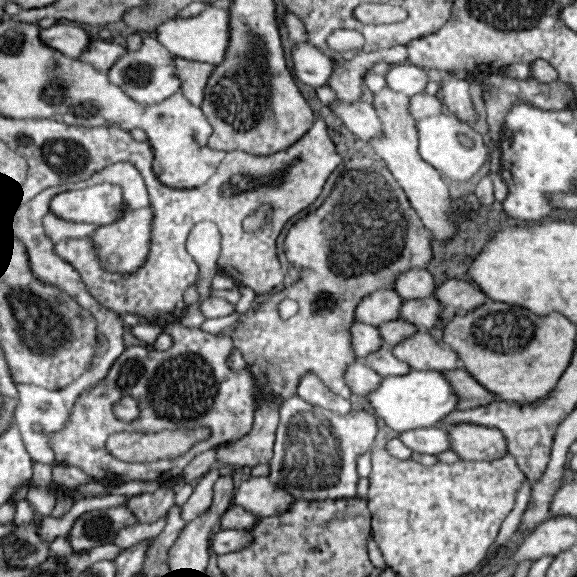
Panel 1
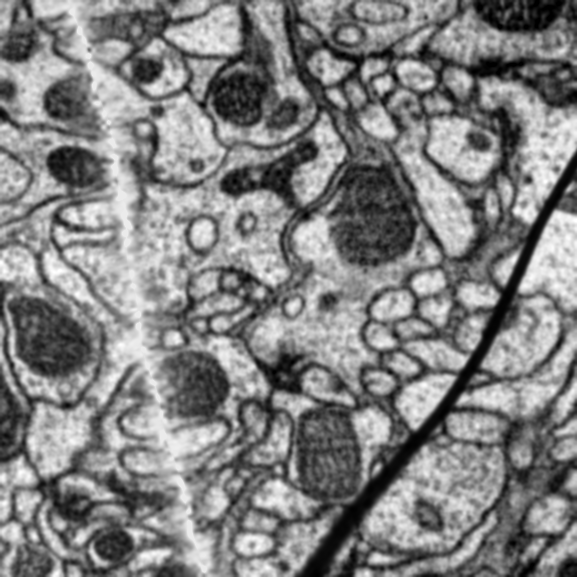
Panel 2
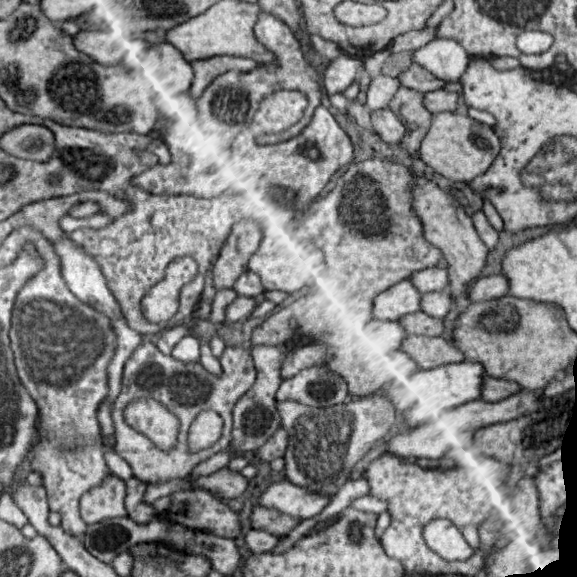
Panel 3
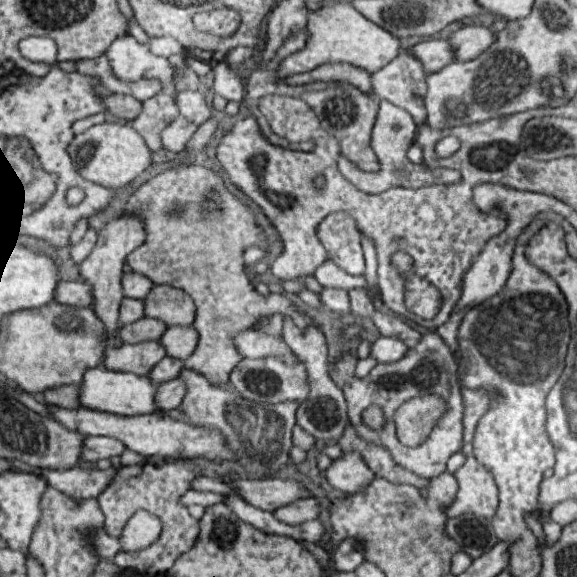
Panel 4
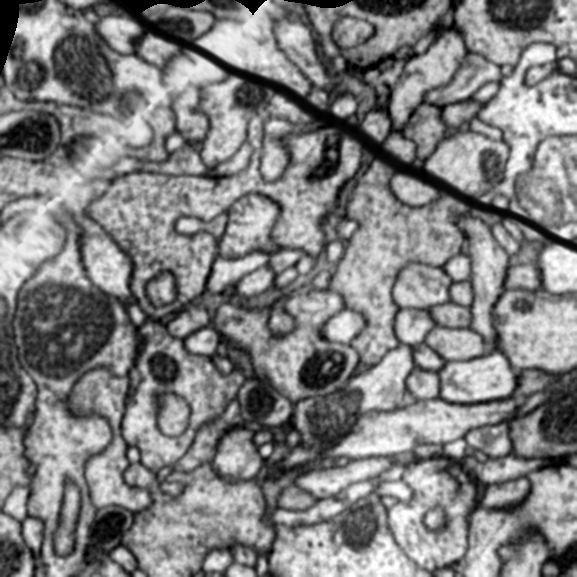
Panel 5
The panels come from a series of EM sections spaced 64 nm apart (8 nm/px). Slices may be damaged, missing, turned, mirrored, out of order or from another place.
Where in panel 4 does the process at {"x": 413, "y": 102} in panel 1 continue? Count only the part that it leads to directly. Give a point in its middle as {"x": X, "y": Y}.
{"x": 125, "y": 107}

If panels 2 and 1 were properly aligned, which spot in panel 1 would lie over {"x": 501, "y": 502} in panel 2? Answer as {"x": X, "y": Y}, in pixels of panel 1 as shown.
{"x": 515, "y": 518}

